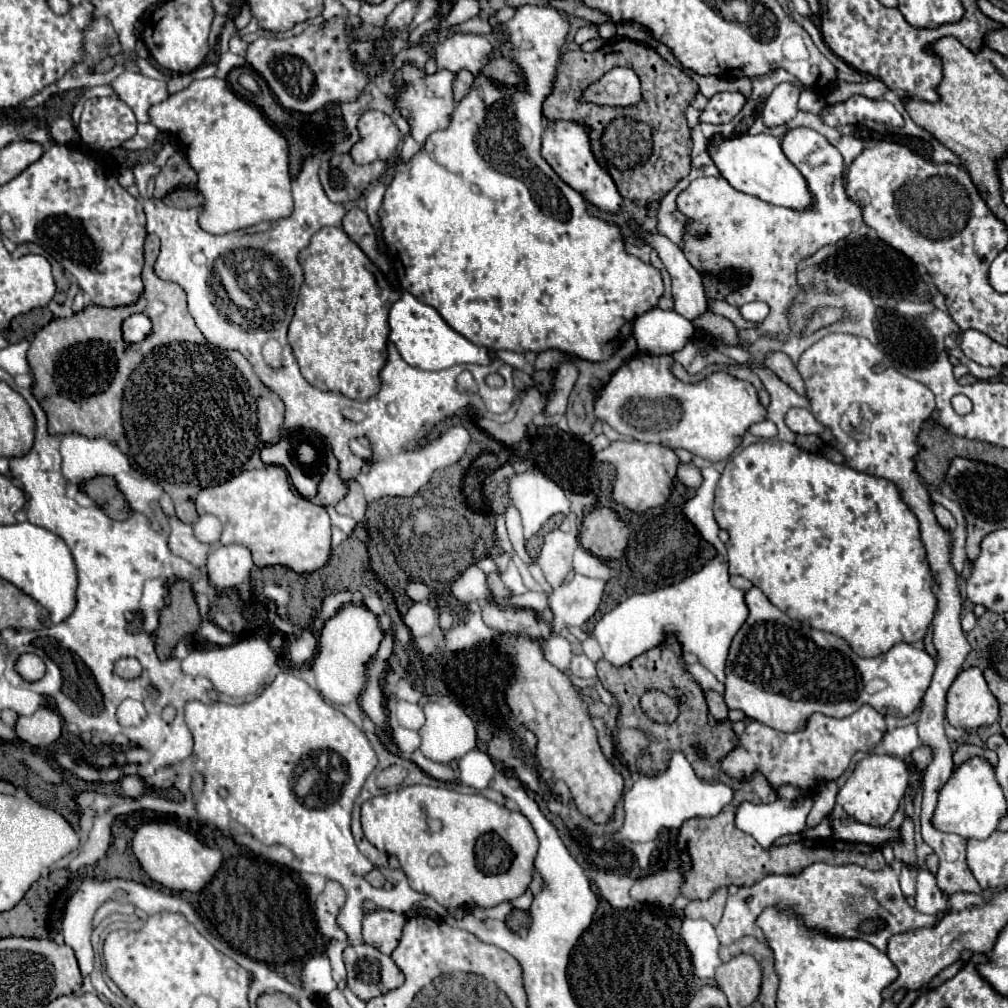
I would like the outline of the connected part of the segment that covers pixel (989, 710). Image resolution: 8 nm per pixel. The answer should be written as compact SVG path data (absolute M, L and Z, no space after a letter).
M978 667L958 673L946 695L946 717L954 727L978 729L998 719L998 701Z

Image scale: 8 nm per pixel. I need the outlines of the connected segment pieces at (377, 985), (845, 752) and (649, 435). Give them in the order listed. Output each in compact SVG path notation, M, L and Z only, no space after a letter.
M348 945L342 957L348 971L348 987L362 1001L384 995L404 983L404 973L396 967L392 957L380 953L372 945Z
M862 705L854 715L844 719L814 713L806 721L806 727L794 733L782 733L748 719L744 733L738 737L738 749L732 749L720 761L720 769L736 781L750 779L754 773L762 773L776 791L782 785L792 785L802 793L810 793L810 789L814 789L818 783L838 779L848 769L852 755L876 745L884 733L884 717L870 705Z
M636 353L622 369L614 371L614 377L598 389L598 401L594 403L594 415L600 421L606 421L612 429L622 435L628 435L636 441L644 443L662 443L670 449L686 449L704 457L708 461L722 461L728 459L730 453L740 445L742 435L748 431L752 423L760 423L766 419L766 407L758 401L756 389L748 381L740 381L728 373L712 373L708 379L686 385L672 375L672 355L648 355Z

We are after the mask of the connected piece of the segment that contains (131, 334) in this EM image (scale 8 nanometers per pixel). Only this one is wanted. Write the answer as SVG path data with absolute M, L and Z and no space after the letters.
M135 313L123 321L121 328L124 341L138 343L152 333L152 321L143 313Z

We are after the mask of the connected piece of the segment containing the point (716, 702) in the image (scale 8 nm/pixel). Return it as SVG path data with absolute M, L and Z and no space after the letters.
M704 689L704 697L706 697L706 703L708 703L710 715L718 721L724 721L728 717L728 707L724 703L724 697L720 693L716 693L714 689Z

